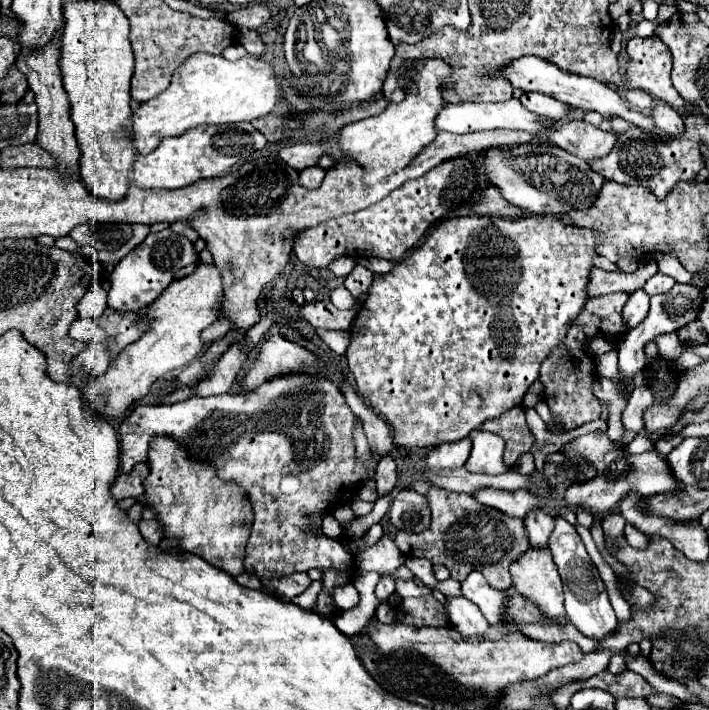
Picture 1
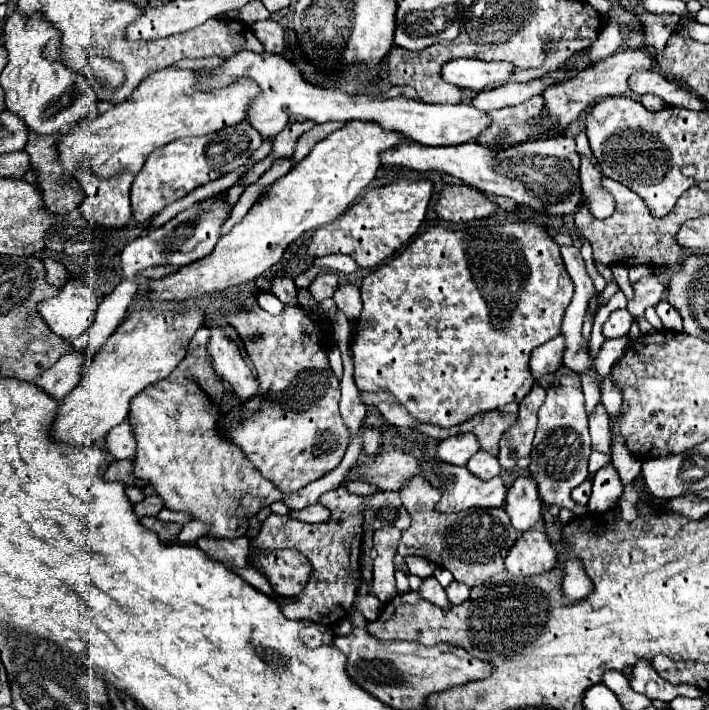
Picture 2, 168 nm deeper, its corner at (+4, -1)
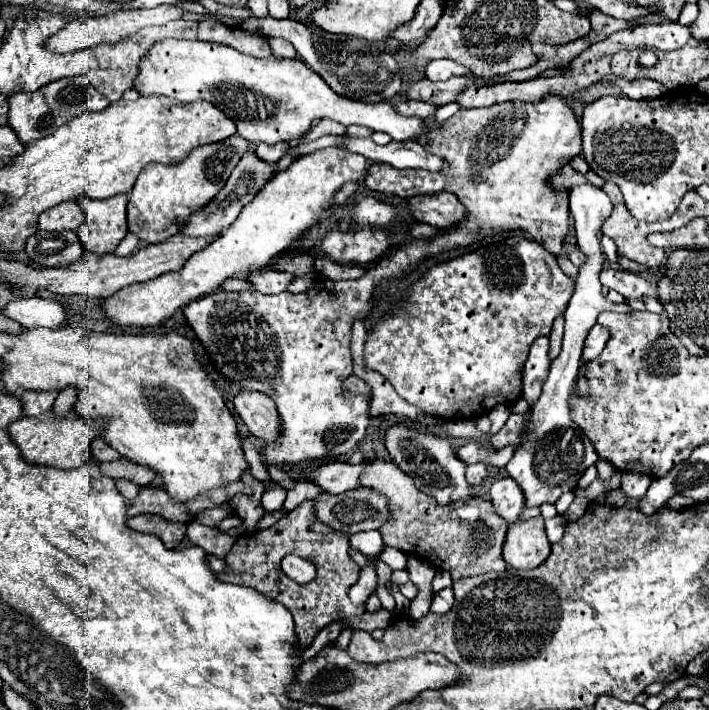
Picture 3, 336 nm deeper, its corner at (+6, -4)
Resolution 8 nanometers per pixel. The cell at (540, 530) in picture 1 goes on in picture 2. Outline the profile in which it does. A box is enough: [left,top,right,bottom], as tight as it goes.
[504,476,542,530]

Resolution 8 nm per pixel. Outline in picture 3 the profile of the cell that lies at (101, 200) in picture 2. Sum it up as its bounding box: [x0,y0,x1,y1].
[78,195,126,255]

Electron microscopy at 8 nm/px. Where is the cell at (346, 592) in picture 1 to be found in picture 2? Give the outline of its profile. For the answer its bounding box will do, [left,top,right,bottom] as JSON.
[356,594,382,622]

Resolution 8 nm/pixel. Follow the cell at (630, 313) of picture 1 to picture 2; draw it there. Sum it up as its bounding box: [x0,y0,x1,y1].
[602,308,632,340]

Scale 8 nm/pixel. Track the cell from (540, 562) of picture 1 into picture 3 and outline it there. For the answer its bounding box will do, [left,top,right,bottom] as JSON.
[504,519,550,569]

